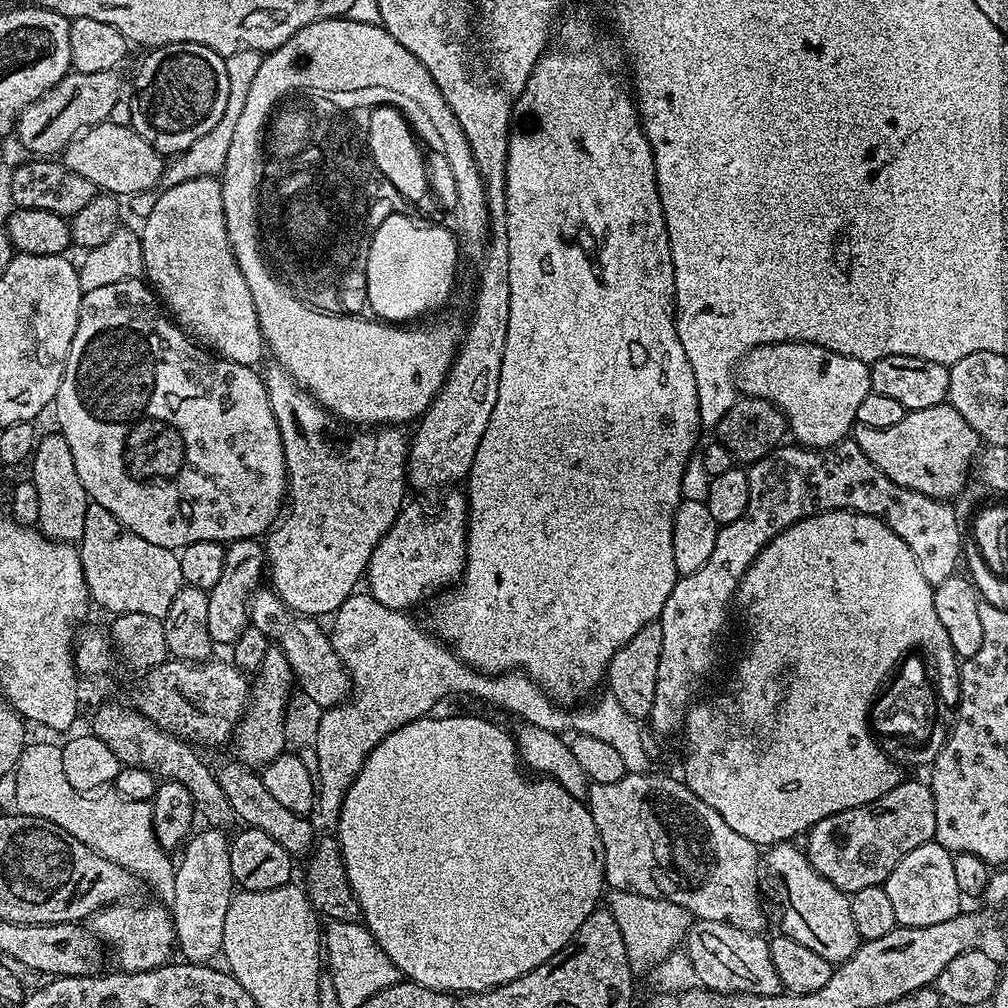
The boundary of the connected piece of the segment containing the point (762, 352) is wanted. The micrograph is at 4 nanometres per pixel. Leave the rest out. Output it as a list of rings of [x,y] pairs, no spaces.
[[[783,340],[781,344],[763,344],[750,349],[736,365],[734,383],[743,395],[756,396],[775,406],[785,418],[787,431],[791,435],[793,432],[803,447],[833,448],[853,431],[856,415],[872,392],[871,373],[871,367],[858,358],[843,356],[804,340]]]

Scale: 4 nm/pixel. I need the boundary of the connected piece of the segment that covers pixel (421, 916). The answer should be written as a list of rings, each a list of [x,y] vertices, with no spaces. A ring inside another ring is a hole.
[[[429,714],[421,716],[420,719],[414,722],[403,724],[401,728],[394,730],[386,738],[382,738],[382,742],[378,742],[378,746],[374,746],[374,750],[364,760],[362,770],[354,778],[354,782],[349,786],[348,792],[344,796],[344,801],[340,807],[340,814],[334,821],[334,827],[336,827],[334,836],[338,841],[339,855],[344,861],[346,878],[350,882],[352,893],[356,895],[356,901],[360,907],[362,923],[365,928],[368,928],[372,937],[376,939],[378,946],[382,946],[382,950],[390,958],[390,962],[394,962],[394,966],[398,966],[401,977],[407,978],[413,984],[420,984],[424,988],[444,986],[444,992],[455,992],[457,994],[466,992],[488,992],[492,988],[502,986],[506,982],[510,982],[514,978],[518,978],[522,974],[526,974],[530,970],[542,966],[542,962],[554,958],[554,954],[558,954],[566,945],[575,941],[578,926],[582,926],[582,922],[586,922],[586,918],[590,918],[590,914],[596,911],[598,905],[601,903],[600,895],[606,892],[606,881],[604,879],[604,847],[602,846],[602,838],[598,834],[598,826],[594,826],[594,818],[590,814],[590,810],[584,800],[579,800],[570,794],[566,794],[566,790],[562,790],[562,786],[553,780],[547,778],[532,778],[536,780],[527,780],[527,778],[523,776],[525,773],[522,771],[522,764],[518,759],[518,753],[516,751],[516,741],[511,731],[503,732],[498,725],[491,724],[490,721],[483,720],[480,716],[436,715],[437,714]]]

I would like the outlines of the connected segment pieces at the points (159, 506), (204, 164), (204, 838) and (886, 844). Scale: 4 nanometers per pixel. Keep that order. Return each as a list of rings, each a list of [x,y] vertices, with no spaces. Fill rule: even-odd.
[[[143,279],[87,289],[80,298],[78,330],[74,330],[74,342],[70,342],[70,354],[66,358],[66,370],[58,386],[54,409],[60,423],[58,432],[70,446],[74,467],[89,501],[110,510],[122,527],[163,548],[179,550],[194,542],[231,542],[263,537],[277,523],[285,507],[288,471],[284,468],[282,436],[274,412],[270,410],[270,398],[261,373],[256,371],[253,365],[230,362],[200,347],[166,314],[155,291]]]
[[[239,51],[234,55],[225,57],[226,76],[229,79],[229,97],[226,102],[225,113],[222,114],[221,121],[214,126],[209,133],[204,134],[193,145],[189,146],[186,151],[179,153],[165,167],[161,176],[161,187],[163,189],[170,186],[180,185],[182,182],[193,181],[194,178],[200,177],[217,177],[224,171],[226,155],[230,150],[230,141],[234,138],[234,129],[238,124],[239,115],[246,104],[246,97],[250,92],[250,85],[254,82],[254,77],[258,72],[258,66],[261,65],[263,55],[256,51]]]
[[[205,827],[203,831],[197,831],[179,853],[180,864],[178,860],[175,865],[174,898],[170,901],[176,948],[189,964],[207,964],[221,955],[226,910],[230,910],[234,895],[229,837],[218,828]]]
[[[905,779],[890,794],[882,794],[873,804],[861,808],[842,810],[833,816],[822,818],[813,828],[808,829],[806,839],[808,848],[806,855],[810,866],[826,878],[838,890],[849,894],[858,890],[866,890],[866,886],[881,886],[888,876],[910,854],[910,850],[918,850],[918,846],[933,843],[936,835],[936,819],[934,818],[934,794],[927,783],[920,780]]]

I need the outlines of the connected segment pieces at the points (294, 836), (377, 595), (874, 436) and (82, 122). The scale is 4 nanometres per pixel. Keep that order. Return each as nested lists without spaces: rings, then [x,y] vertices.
[[[235,763],[224,764],[220,769],[217,767],[214,773],[218,786],[222,788],[222,794],[226,794],[226,802],[230,802],[234,810],[237,821],[241,825],[270,834],[270,838],[274,838],[274,842],[278,842],[278,846],[282,846],[282,850],[289,852],[293,858],[307,857],[314,847],[314,835],[312,836],[309,817],[294,810],[286,810],[286,806],[274,802],[270,790],[266,790],[263,779],[246,764]]]
[[[456,490],[445,491],[448,493],[441,500],[405,503],[388,533],[370,554],[366,591],[382,606],[412,610],[408,608],[435,597],[464,575],[468,545],[468,497],[463,491],[452,491]]]
[[[947,402],[938,406],[930,406],[926,410],[905,411],[903,415],[904,417],[901,420],[896,420],[893,424],[886,425],[885,428],[857,427],[854,432],[854,439],[857,446],[862,450],[862,454],[866,454],[866,458],[870,458],[870,462],[874,462],[874,466],[878,466],[878,470],[882,470],[882,474],[886,474],[886,478],[890,478],[890,482],[898,482],[898,486],[906,486],[906,490],[918,490],[918,494],[926,494],[935,500],[951,501],[953,499],[952,496],[958,495],[963,490],[964,483],[968,480],[968,472],[970,476],[970,469],[973,467],[978,453],[981,451],[982,441],[979,434],[962,418],[962,414],[958,414],[958,410],[954,410],[952,405]]]
[[[117,69],[98,70],[98,74],[82,74],[72,70],[62,77],[42,98],[20,112],[14,129],[15,139],[33,157],[52,158],[63,153],[68,143],[95,124],[103,124],[116,108],[122,92],[121,73]]]

